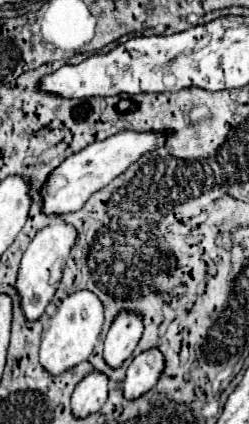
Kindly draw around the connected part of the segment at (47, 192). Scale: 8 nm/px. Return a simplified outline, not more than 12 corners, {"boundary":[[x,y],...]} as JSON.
{"boundary":[[123,130],[55,168],[45,214],[79,210],[169,132]]}

